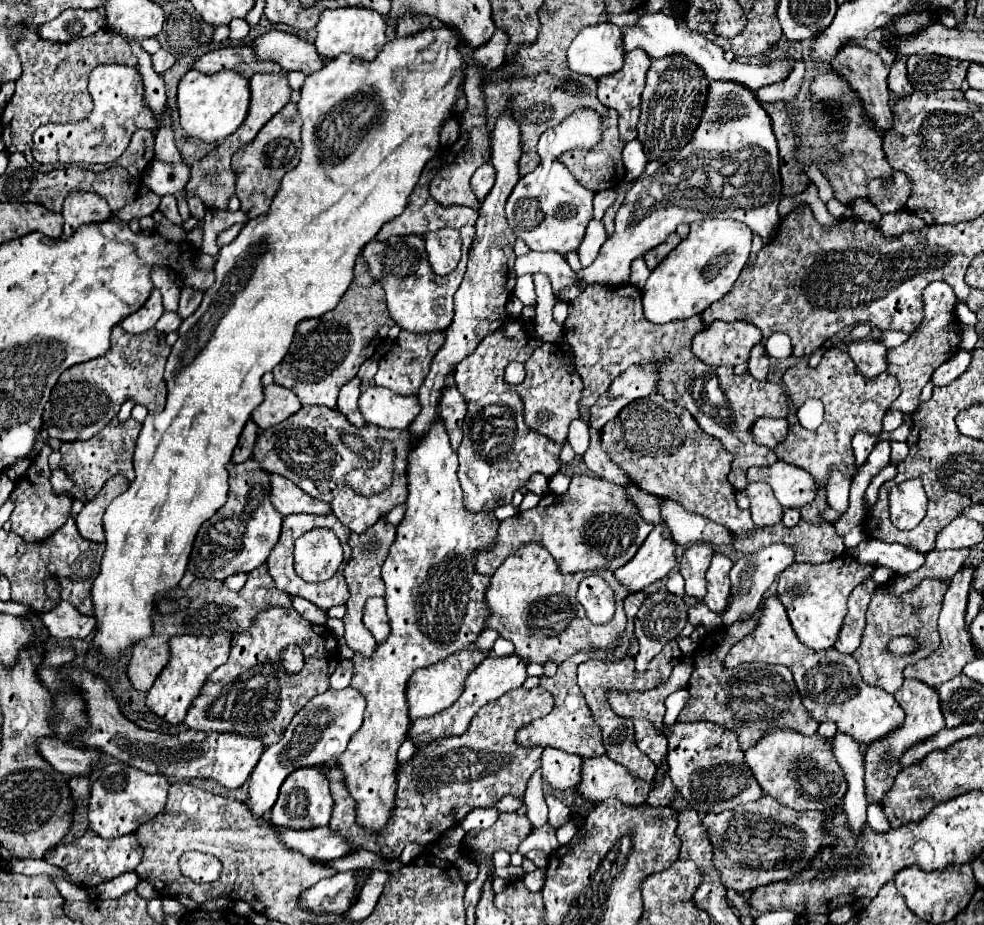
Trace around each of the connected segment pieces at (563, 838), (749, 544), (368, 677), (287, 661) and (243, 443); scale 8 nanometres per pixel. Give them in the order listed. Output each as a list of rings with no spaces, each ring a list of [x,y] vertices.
[[[568,822],[556,830],[556,837],[560,846],[565,846],[572,840],[578,832],[578,827],[572,822]]]
[[[656,392],[624,406],[618,418],[602,428],[600,436],[602,450],[630,476],[630,480],[638,488],[654,492],[662,498],[676,500],[688,512],[706,516],[712,522],[718,522],[736,532],[738,542],[734,544],[734,548],[744,554],[754,554],[766,544],[782,542],[794,548],[794,562],[820,564],[834,560],[834,556],[840,556],[844,550],[842,538],[836,534],[830,522],[822,522],[818,526],[800,520],[792,528],[786,528],[782,522],[761,529],[754,526],[750,512],[736,506],[736,490],[726,480],[732,464],[732,454],[722,448],[722,442],[718,438],[702,432],[688,410],[664,400]]]
[[[440,416],[434,418],[434,424],[430,426],[430,430],[426,432],[426,436],[420,436],[418,442],[412,444],[410,452],[408,452],[408,500],[406,500],[406,514],[404,514],[404,520],[398,524],[396,528],[396,540],[394,544],[390,546],[390,552],[388,552],[388,558],[382,566],[382,580],[384,580],[384,586],[386,586],[386,594],[384,594],[384,600],[386,600],[386,606],[388,606],[388,620],[390,620],[390,636],[386,638],[386,642],[378,644],[376,652],[372,654],[372,658],[362,658],[360,654],[354,656],[354,676],[352,676],[352,688],[358,688],[358,692],[362,692],[362,696],[366,698],[366,712],[364,712],[364,722],[360,726],[360,730],[350,738],[346,750],[342,752],[342,756],[338,758],[338,766],[344,774],[344,784],[346,784],[346,790],[350,792],[350,796],[356,800],[356,820],[362,828],[366,830],[374,830],[374,832],[380,832],[382,828],[386,828],[386,824],[390,822],[390,816],[392,816],[392,810],[394,810],[394,798],[396,798],[396,752],[398,748],[402,746],[402,742],[406,740],[406,734],[408,734],[408,728],[410,728],[410,718],[408,718],[408,704],[406,704],[406,698],[404,698],[404,690],[406,690],[406,682],[408,678],[412,676],[414,670],[418,668],[426,668],[426,666],[432,666],[440,660],[446,660],[446,656],[462,650],[466,644],[474,644],[478,634],[482,632],[482,622],[486,620],[486,616],[490,614],[488,608],[486,608],[486,602],[484,602],[484,590],[488,588],[490,584],[490,576],[482,576],[478,572],[474,572],[474,556],[478,556],[478,552],[486,552],[490,548],[494,548],[496,544],[496,530],[498,530],[498,520],[494,516],[494,512],[484,512],[484,514],[472,514],[464,508],[462,504],[462,488],[460,488],[460,480],[458,480],[458,454],[456,450],[450,448],[450,438],[446,436],[446,426],[442,424]]]
[[[292,644],[290,648],[286,648],[286,652],[282,652],[282,668],[286,668],[286,672],[300,672],[302,664],[304,664],[302,648]]]
[[[250,418],[246,422],[246,428],[242,430],[242,436],[238,440],[238,446],[236,446],[234,454],[232,454],[232,462],[238,464],[238,462],[244,462],[244,460],[248,460],[252,456],[252,448],[254,448],[254,442],[256,442],[256,434],[258,434],[258,426]]]

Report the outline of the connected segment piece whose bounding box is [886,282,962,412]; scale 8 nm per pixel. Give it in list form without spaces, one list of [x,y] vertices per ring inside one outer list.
[[[946,282],[928,284],[922,290],[922,300],[924,300],[922,324],[910,334],[910,338],[904,344],[900,344],[896,348],[888,348],[888,352],[886,352],[888,372],[898,378],[900,388],[902,388],[900,396],[894,400],[890,410],[914,412],[920,404],[918,394],[920,394],[922,386],[930,380],[930,374],[934,372],[934,368],[938,368],[940,364],[950,360],[950,356],[954,356],[954,352],[958,352],[960,342],[962,342],[960,324],[954,314],[956,296],[954,296],[954,290],[950,288],[950,284],[946,284]]]

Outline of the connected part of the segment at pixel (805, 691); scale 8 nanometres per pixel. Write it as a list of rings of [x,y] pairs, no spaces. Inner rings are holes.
[[[770,596],[764,600],[756,630],[736,642],[726,656],[728,668],[734,668],[742,662],[766,662],[788,666],[794,674],[794,682],[808,714],[816,722],[834,722],[840,732],[854,736],[854,740],[862,746],[870,746],[874,740],[880,740],[882,736],[894,732],[894,728],[900,728],[906,716],[892,694],[862,682],[858,664],[852,656],[840,654],[836,648],[826,648],[822,652],[804,648],[804,644],[800,644],[800,640],[796,638],[786,608],[778,600],[778,596]]]

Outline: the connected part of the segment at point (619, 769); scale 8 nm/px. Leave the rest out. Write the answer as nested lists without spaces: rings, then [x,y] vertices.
[[[608,756],[583,758],[581,776],[576,792],[582,800],[592,804],[616,798],[626,806],[638,806],[646,802],[652,788],[648,782],[632,776],[624,766],[616,764]]]

